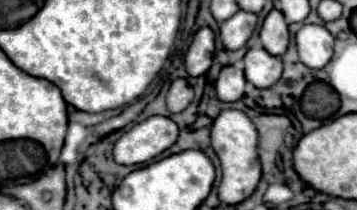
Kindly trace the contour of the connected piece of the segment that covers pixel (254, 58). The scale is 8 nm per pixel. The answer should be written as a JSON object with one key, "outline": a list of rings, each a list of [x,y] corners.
{"outline":[[[251,47],[243,57],[243,71],[249,83],[253,83],[257,89],[267,89],[281,79],[283,63],[263,47]]]}

